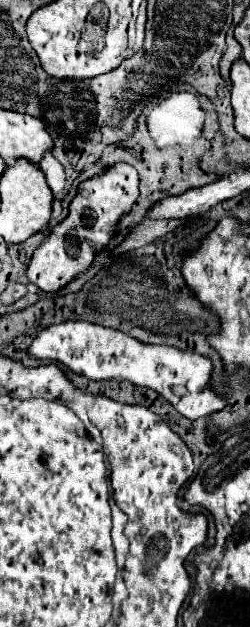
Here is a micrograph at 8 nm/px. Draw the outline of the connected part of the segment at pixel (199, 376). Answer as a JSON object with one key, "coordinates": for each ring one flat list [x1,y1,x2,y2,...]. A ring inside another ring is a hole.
{"coordinates":[[66,321,42,329,30,347,26,349,30,359,50,359,62,363,76,375,84,375,94,381,102,379,126,379,134,385,142,385,160,393,180,415,196,421,212,415,226,405,226,397,216,393,208,383,212,377,212,361,196,351,176,349,168,345,146,345,130,335,94,325,88,321]]}

